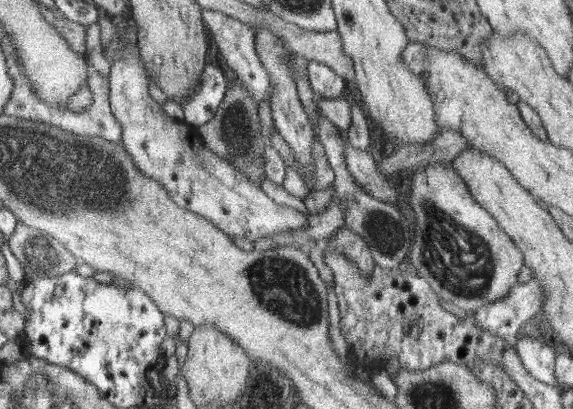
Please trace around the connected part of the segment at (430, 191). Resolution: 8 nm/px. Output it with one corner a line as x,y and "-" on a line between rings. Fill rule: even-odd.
454,160
430,163
424,169
417,168
410,180
410,206
416,215
410,249
412,271
425,278
443,300
460,307
467,314
507,295
518,283
517,275
524,266
523,255
508,234
497,225
497,218
477,202
464,177
455,169

